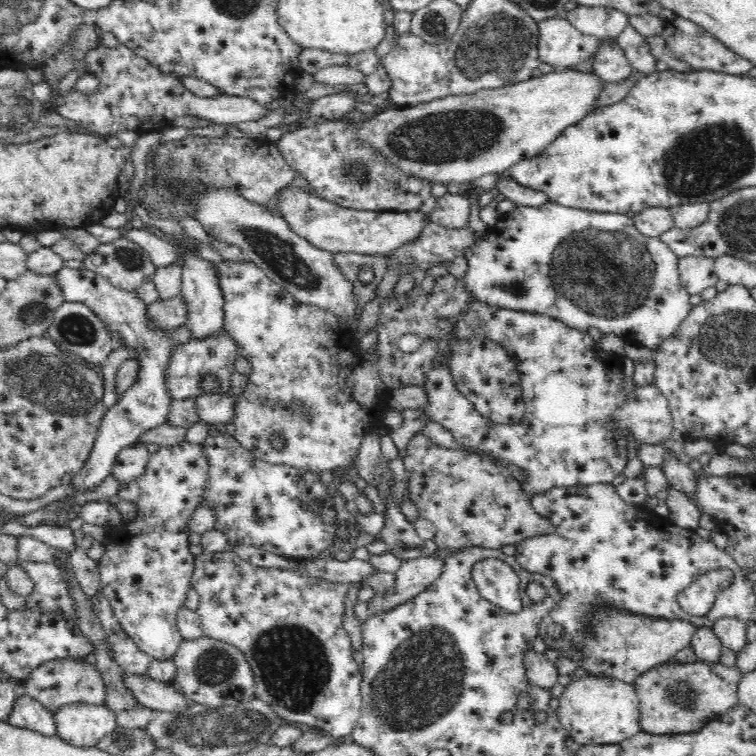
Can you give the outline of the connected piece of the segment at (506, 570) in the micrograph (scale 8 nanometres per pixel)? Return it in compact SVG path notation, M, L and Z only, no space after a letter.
M488 558L476 563L472 574L482 597L506 612L522 610L519 579L512 566L496 558Z

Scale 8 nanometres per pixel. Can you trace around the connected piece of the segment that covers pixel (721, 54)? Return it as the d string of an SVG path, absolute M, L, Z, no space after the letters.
M678 15L671 20L666 20L660 35L666 40L674 56L678 60L686 62L694 71L711 70L733 75L746 75L755 66L752 61L742 57L742 55L738 55L732 48L726 47L726 44L720 41L720 39L710 35L702 25L698 25Z

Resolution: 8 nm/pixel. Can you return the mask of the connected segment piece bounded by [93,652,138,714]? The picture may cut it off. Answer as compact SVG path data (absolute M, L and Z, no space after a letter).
M98 654L97 658L93 660L97 669L103 676L105 686L105 705L111 708L116 714L130 710L130 707L138 705L137 699L130 692L129 688L126 688L123 683L121 674L124 670L117 668L112 663L112 657L110 654Z

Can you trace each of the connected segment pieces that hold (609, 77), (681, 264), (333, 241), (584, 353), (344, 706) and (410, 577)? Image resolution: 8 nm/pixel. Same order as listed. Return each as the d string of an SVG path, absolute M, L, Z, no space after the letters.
M599 43L600 52L596 54L596 64L593 73L599 82L624 82L632 76L633 68L624 56L619 45L611 43Z
M685 256L678 259L679 283L689 294L700 294L719 280L715 271L715 258Z
M286 187L277 196L280 197L280 215L293 232L312 246L330 253L357 252L386 256L404 244L416 241L430 222L429 215L420 209L402 212L346 208L303 188Z
M477 299L472 304L472 310L460 316L454 329L456 335L464 339L482 333L488 339L496 340L510 352L510 356L514 356L514 362L518 364L522 376L522 396L526 400L524 420L516 426L506 426L478 417L469 400L455 390L449 368L443 364L429 372L429 380L423 389L428 394L430 406L426 406L423 412L428 415L428 421L444 425L452 436L466 447L482 449L484 455L489 454L493 460L506 459L526 469L528 480L522 484L522 488L528 496L558 487L609 484L613 478L624 472L630 460L630 436L634 438L634 442L640 444L639 446L662 444L671 439L673 420L667 406L667 398L654 383L634 383L632 394L628 394L623 357L601 349L599 343L590 337L588 330L572 328L542 313L492 307Z
M231 548L222 552L203 552L202 555L194 556L193 571L190 586L200 595L200 604L197 609L197 614L200 618L203 634L207 638L227 643L228 645L238 648L246 658L250 665L251 674L254 677L254 699L261 700L267 706L272 708L272 711L278 715L278 719L282 719L284 725L301 726L304 729L316 730L330 737L333 743L349 741L351 732L356 728L360 718L361 703L361 666L356 663L353 658L353 647L348 633L344 629L343 619L345 615L344 600L348 596L348 592L354 587L351 583L332 584L320 579L308 579L304 577L299 570L282 570L281 568L262 568L254 566L239 556L236 556Z
M424 556L403 560L394 573L394 586L388 592L378 592L368 602L368 613L378 615L405 604L424 592L441 573L442 558Z

